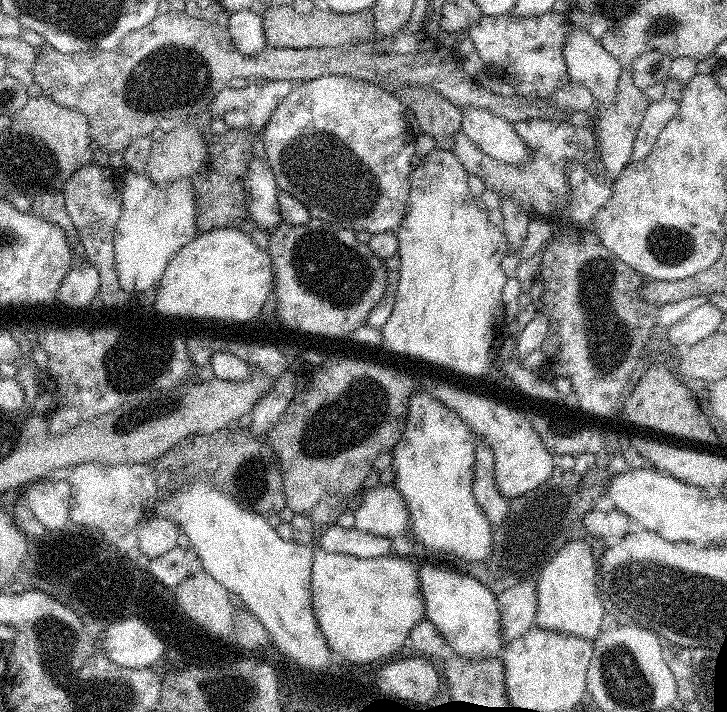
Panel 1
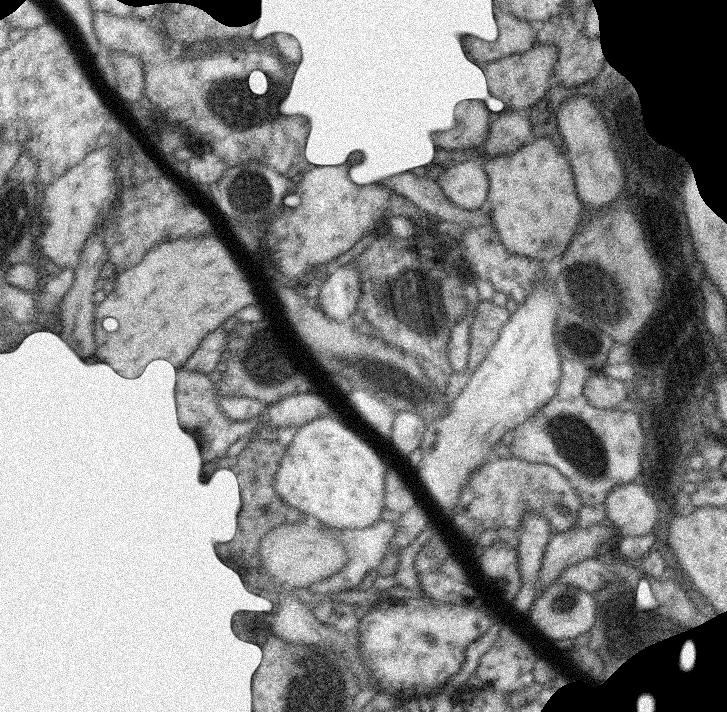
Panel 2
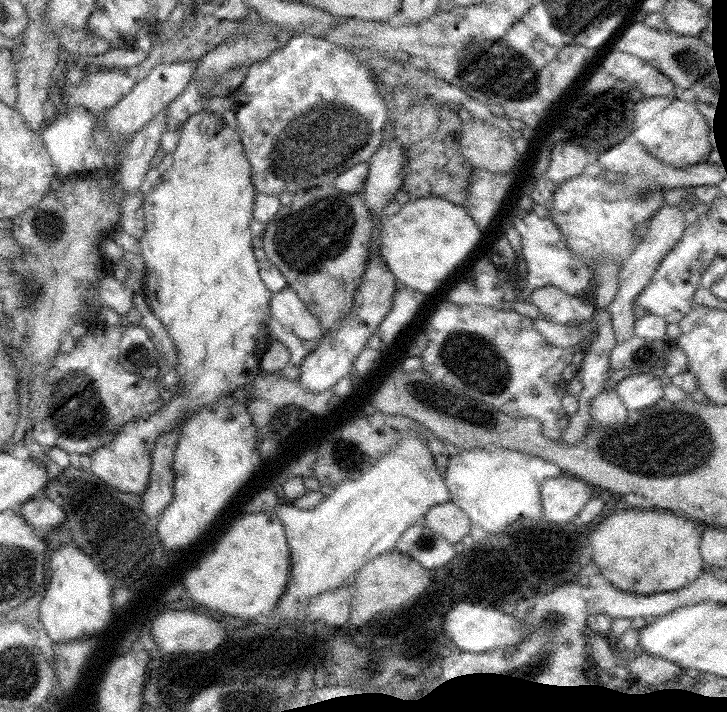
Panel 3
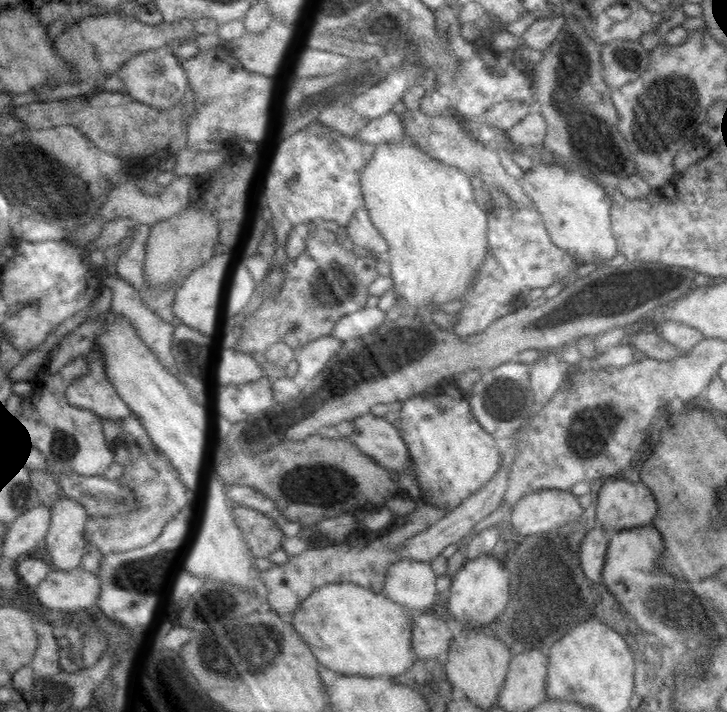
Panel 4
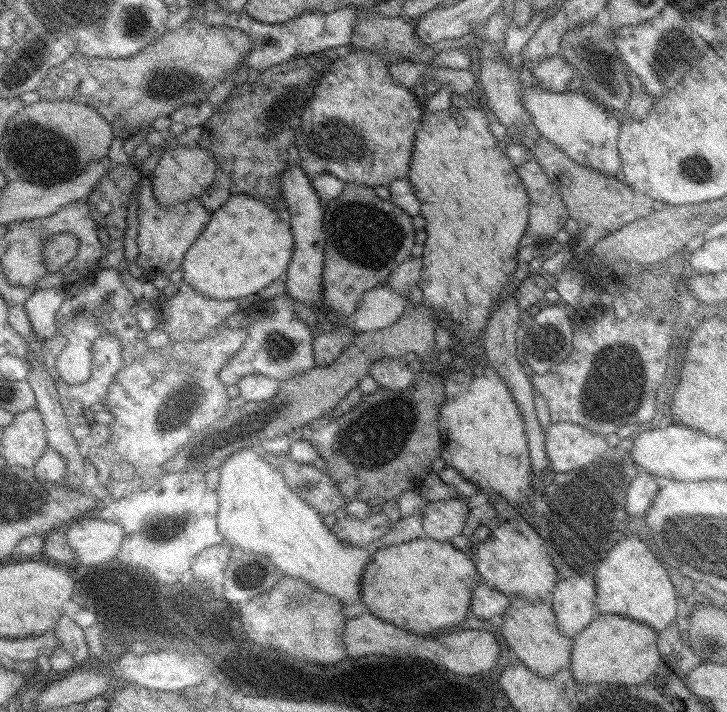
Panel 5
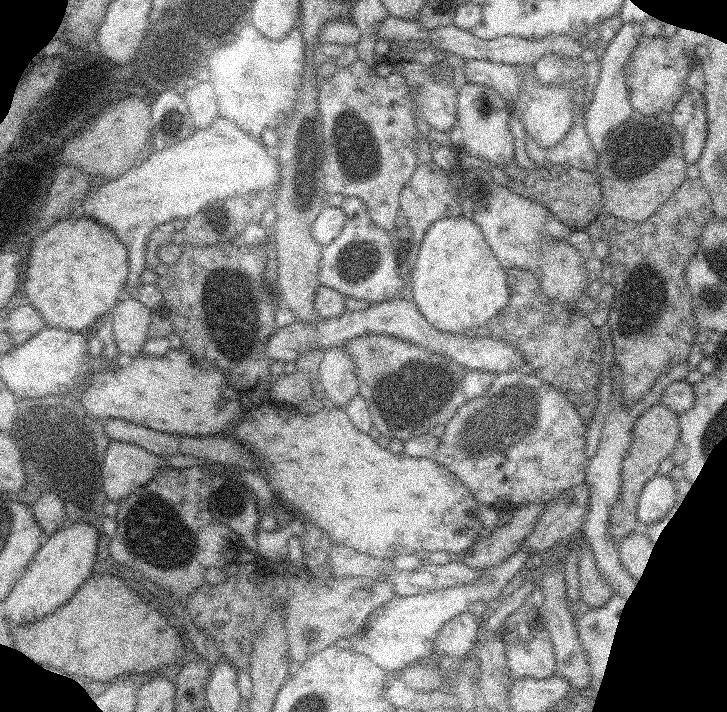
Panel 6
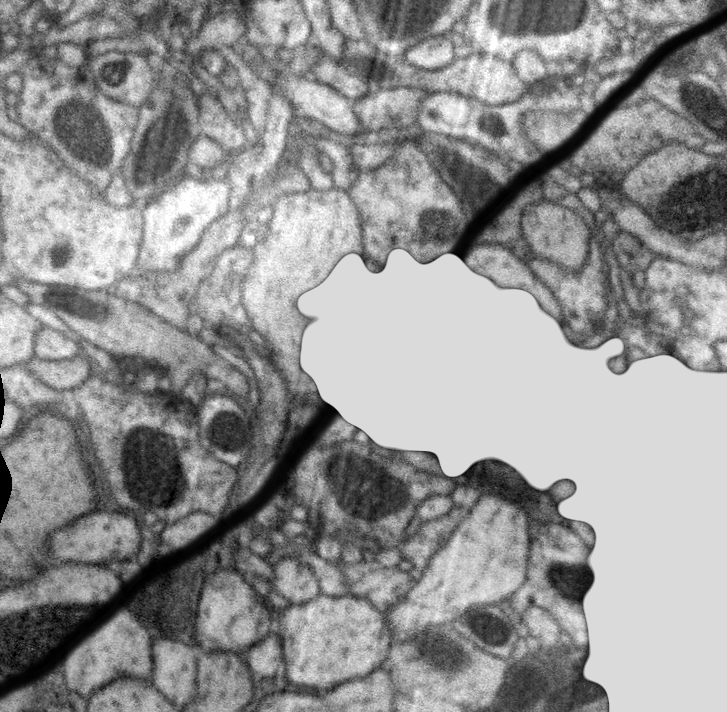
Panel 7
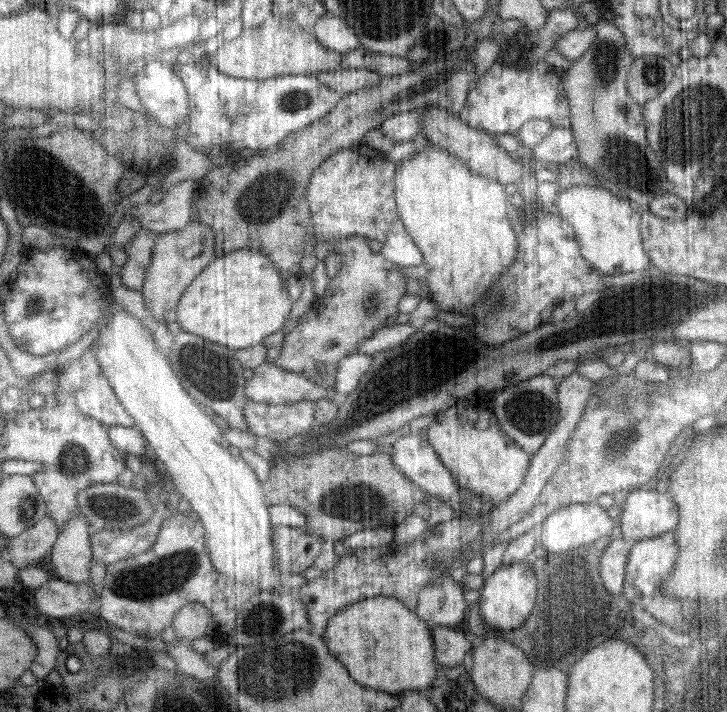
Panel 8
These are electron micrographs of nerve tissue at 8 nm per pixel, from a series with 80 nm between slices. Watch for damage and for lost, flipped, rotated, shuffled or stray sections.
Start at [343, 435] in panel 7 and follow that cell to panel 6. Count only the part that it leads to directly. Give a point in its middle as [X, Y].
[399, 318]

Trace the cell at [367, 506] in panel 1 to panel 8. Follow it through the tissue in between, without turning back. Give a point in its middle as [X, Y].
[443, 604]

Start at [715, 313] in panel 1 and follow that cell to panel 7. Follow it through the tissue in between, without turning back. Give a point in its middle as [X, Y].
[49, 345]

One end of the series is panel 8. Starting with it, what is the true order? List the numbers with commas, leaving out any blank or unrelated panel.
8, 4, 2, 7, 5, 6, 3, 1

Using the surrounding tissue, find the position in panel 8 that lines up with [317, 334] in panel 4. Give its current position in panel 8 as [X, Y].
[356, 350]

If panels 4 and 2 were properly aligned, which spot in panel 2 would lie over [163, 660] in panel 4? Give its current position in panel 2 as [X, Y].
[646, 356]

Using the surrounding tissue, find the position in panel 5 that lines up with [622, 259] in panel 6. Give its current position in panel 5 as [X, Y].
[146, 117]

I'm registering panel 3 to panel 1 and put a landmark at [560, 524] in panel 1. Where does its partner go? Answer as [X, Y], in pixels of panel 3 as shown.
[79, 518]

